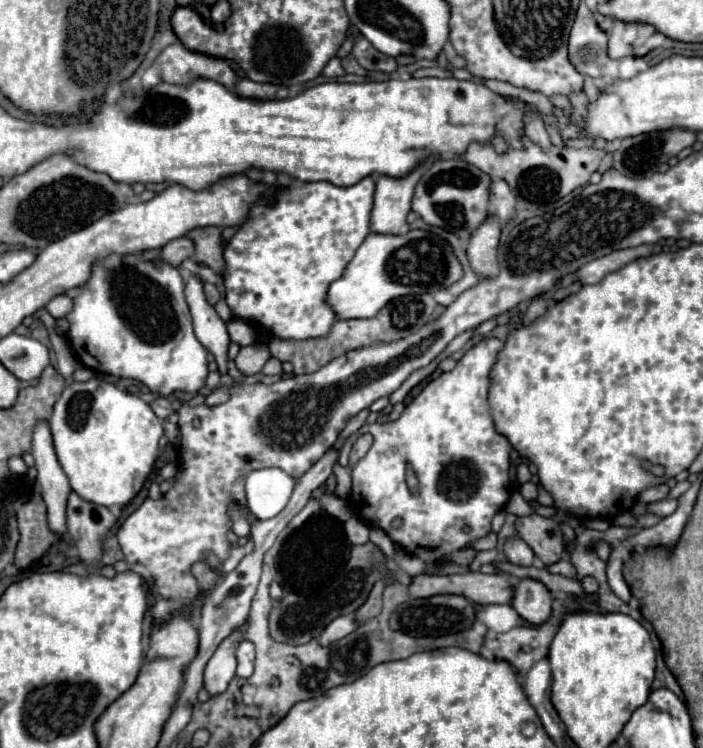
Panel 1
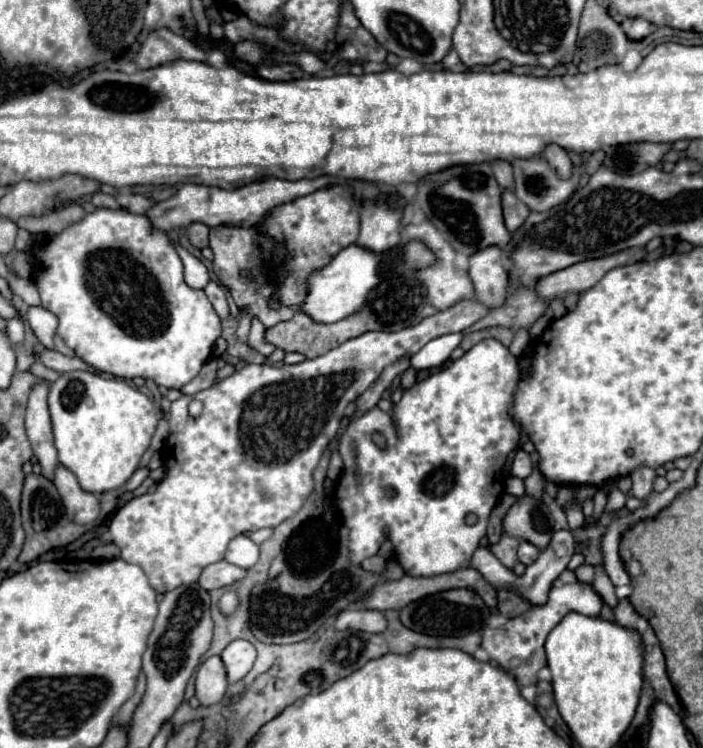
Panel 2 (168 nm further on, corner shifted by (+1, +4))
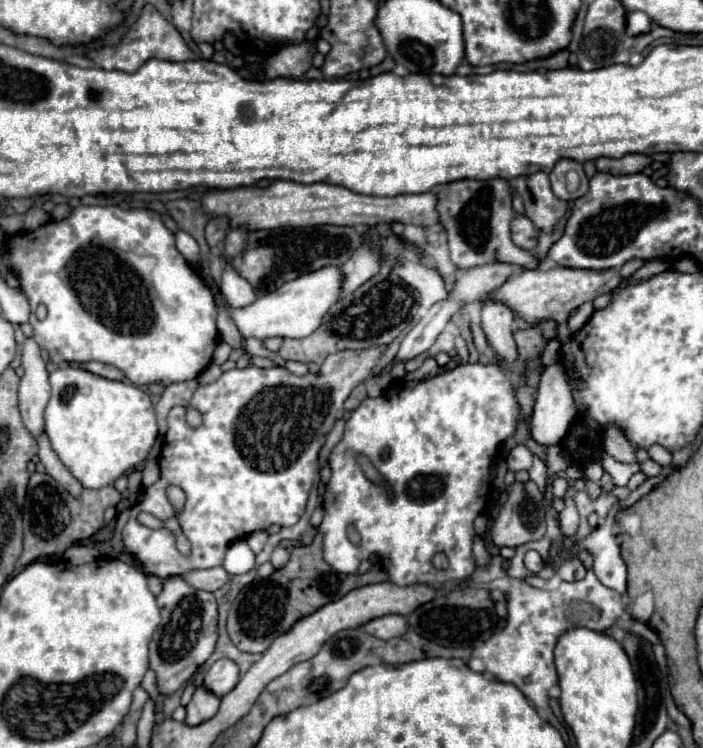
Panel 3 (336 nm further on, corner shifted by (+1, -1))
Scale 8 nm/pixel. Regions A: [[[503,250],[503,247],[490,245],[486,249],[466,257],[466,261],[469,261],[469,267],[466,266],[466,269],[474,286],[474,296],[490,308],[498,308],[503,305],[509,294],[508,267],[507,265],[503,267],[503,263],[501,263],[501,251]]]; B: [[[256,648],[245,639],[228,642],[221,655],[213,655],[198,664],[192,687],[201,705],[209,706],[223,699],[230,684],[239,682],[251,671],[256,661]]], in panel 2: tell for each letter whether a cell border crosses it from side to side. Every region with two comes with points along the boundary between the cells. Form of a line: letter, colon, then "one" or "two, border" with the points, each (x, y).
A: one
B: two, border (220, 655), (226, 672), (226, 678), (230, 683)

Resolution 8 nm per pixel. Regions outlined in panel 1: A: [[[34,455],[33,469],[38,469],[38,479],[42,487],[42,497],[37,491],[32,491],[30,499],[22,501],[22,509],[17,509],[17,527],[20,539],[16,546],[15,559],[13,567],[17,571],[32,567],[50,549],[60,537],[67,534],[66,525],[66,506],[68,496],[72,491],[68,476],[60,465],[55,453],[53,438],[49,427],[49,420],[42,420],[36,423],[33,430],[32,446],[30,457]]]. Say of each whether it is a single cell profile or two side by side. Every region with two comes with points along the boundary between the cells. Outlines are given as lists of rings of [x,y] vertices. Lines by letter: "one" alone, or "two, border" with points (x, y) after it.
A: two, border (42, 497), (41, 499), (46, 507), (48, 527), (60, 536)

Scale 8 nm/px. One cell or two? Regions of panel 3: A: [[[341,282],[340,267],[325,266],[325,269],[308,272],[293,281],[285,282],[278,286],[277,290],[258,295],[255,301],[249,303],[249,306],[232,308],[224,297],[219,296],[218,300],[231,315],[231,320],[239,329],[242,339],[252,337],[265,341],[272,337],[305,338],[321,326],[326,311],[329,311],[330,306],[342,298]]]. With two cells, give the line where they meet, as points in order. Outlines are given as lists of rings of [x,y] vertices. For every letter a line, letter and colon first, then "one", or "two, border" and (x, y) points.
A: one

